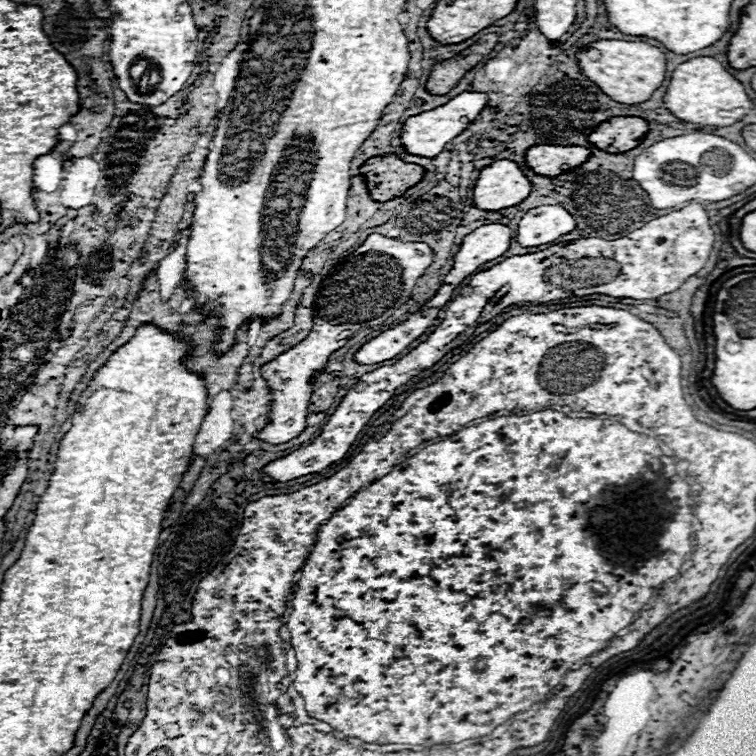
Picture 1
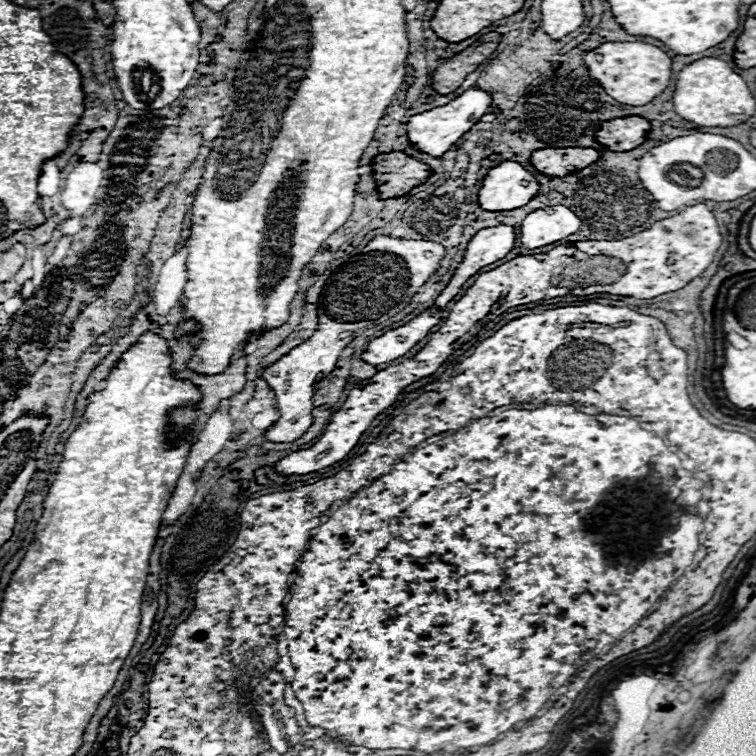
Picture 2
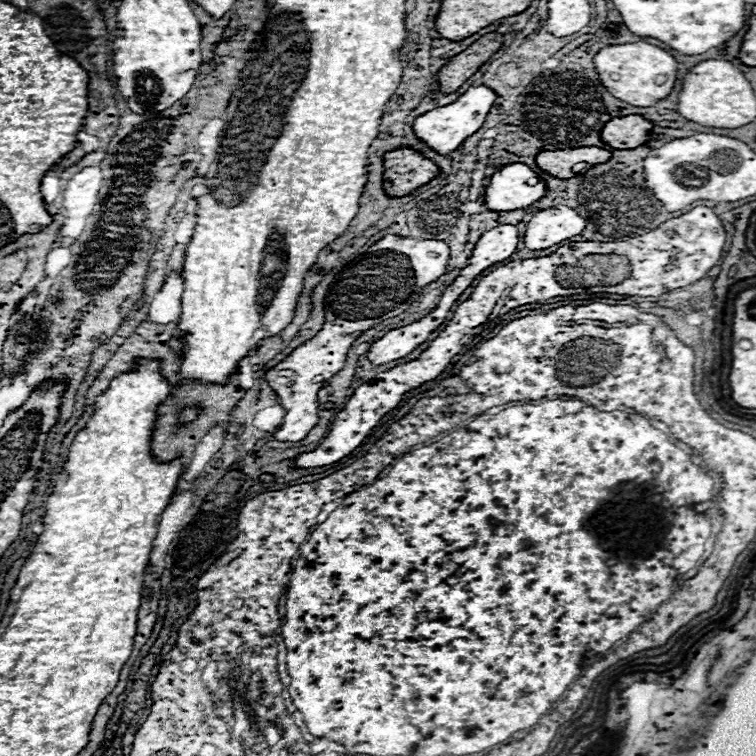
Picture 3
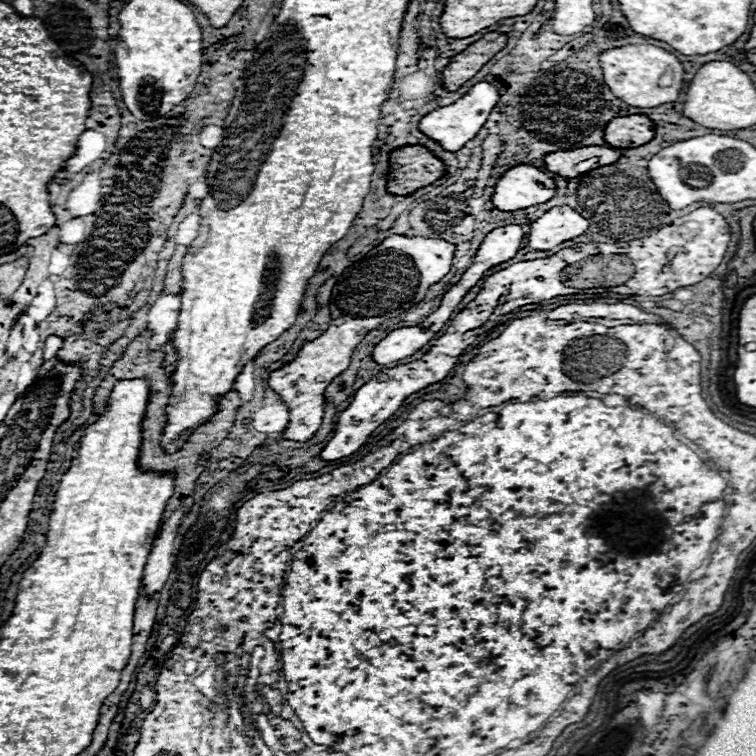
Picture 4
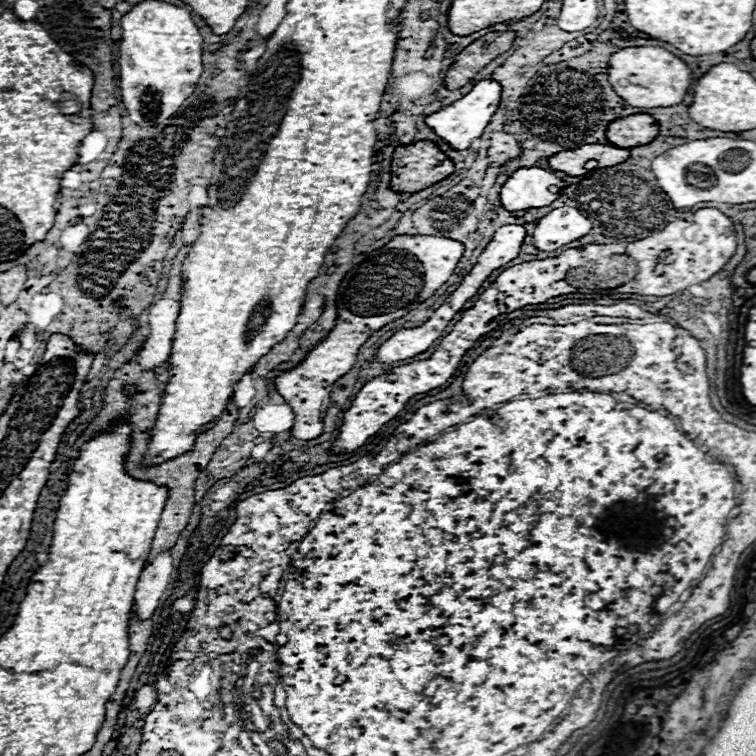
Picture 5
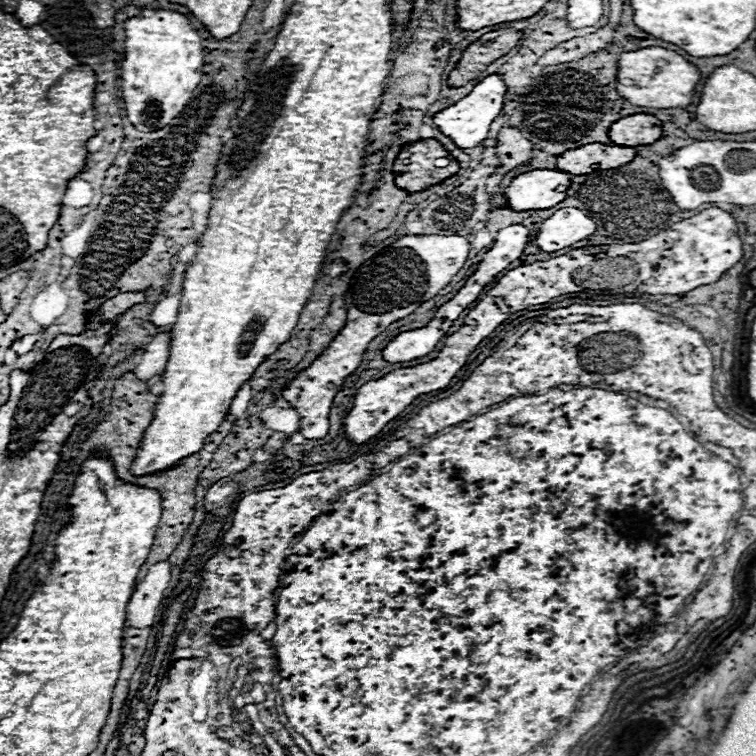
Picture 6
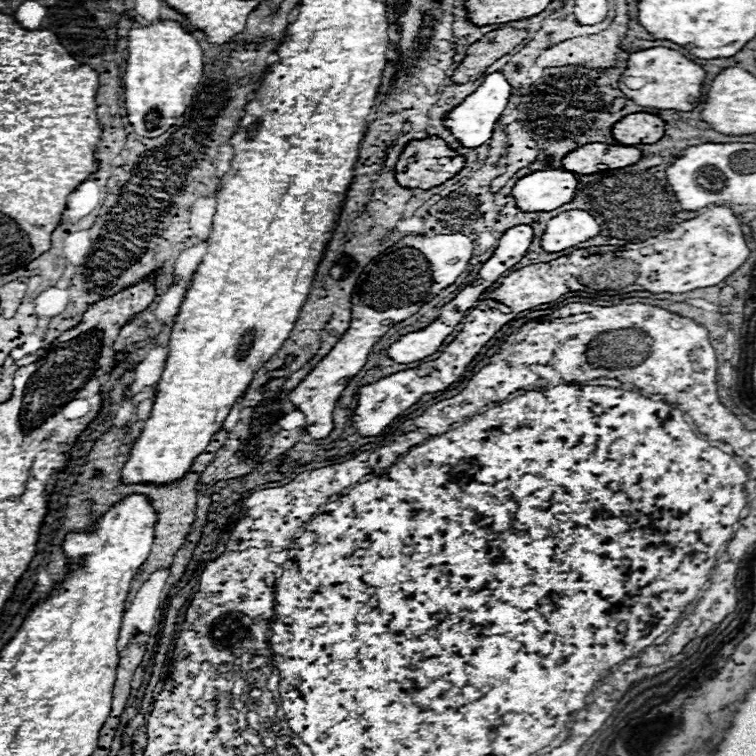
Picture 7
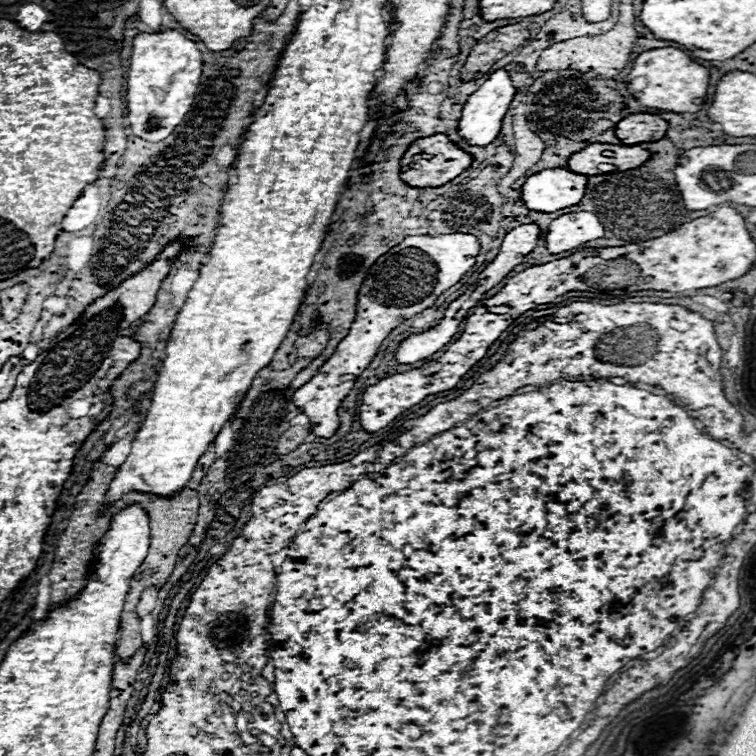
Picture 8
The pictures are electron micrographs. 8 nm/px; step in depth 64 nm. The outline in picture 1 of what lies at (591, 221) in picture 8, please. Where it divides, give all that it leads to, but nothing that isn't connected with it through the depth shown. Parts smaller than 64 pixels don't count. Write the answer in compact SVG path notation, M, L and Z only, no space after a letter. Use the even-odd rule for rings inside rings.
M548 204L528 210L516 228L516 240L520 246L540 246L550 244L556 238L572 232L576 228L574 216L562 206Z

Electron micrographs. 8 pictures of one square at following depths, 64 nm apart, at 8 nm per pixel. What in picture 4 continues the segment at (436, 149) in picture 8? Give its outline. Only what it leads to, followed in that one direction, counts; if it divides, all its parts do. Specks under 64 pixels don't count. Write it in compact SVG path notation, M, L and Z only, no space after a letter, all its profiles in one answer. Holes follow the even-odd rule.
M402 146L390 152L390 172L386 190L390 194L408 196L418 188L432 184L442 178L446 166L432 156L432 152L424 146Z

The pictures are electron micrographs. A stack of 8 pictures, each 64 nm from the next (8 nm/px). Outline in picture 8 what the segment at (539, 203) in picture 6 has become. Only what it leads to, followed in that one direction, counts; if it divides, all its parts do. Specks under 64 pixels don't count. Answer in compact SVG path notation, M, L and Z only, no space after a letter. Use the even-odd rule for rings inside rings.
M548 168L532 174L522 184L522 202L534 212L556 212L582 200L586 176L566 168Z

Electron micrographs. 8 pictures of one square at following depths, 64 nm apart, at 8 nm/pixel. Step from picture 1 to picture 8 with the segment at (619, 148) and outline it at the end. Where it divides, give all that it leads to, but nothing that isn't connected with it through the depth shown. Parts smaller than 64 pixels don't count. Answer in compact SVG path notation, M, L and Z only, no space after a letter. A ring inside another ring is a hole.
M630 114L616 126L616 138L622 144L644 144L662 140L668 130L668 122L664 122L658 114Z

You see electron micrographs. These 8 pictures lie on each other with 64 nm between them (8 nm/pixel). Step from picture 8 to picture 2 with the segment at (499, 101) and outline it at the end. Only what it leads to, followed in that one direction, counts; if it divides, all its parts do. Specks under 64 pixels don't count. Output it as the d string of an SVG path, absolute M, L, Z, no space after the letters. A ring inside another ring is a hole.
M470 88L464 94L460 94L458 98L454 98L452 102L448 102L446 106L438 106L438 108L432 108L428 112L410 116L410 120L406 124L408 140L420 152L426 152L430 156L442 156L444 152L448 152L454 146L456 140L460 140L460 136L464 132L468 132L486 114L490 102L492 102L492 96L488 92L478 90L478 88Z

